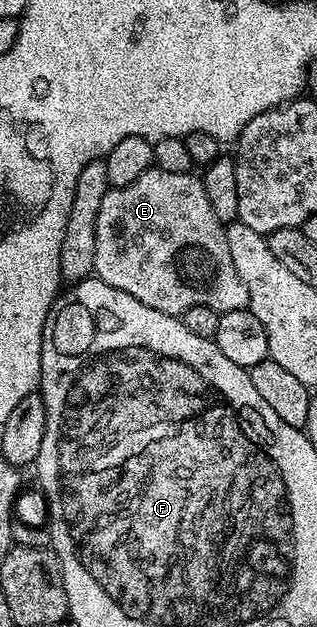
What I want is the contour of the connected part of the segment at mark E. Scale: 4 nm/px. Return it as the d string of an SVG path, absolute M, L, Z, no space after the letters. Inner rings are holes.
M152 167L128 186L108 188L96 214L93 275L169 316L181 317L196 306L221 314L246 308L249 302L248 290L229 254L226 229L212 214L201 179L190 172L168 174L168 170Z

